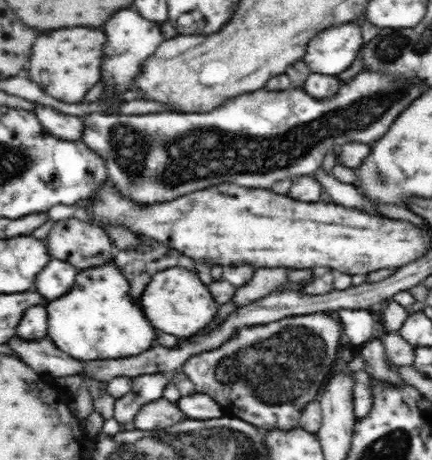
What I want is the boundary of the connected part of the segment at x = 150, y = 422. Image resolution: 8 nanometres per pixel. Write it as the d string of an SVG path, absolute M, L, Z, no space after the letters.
M164 397L143 406L135 415L134 424L136 429L141 432L149 432L153 430L163 430L165 426L173 426L173 422L181 422L186 416L181 409L165 400Z

